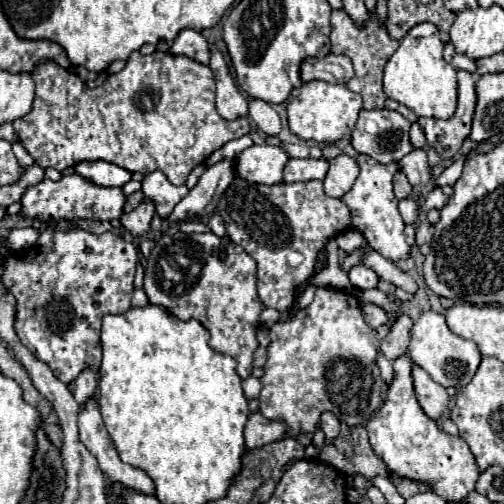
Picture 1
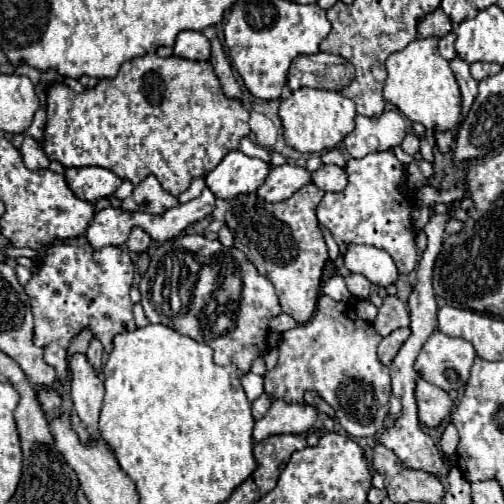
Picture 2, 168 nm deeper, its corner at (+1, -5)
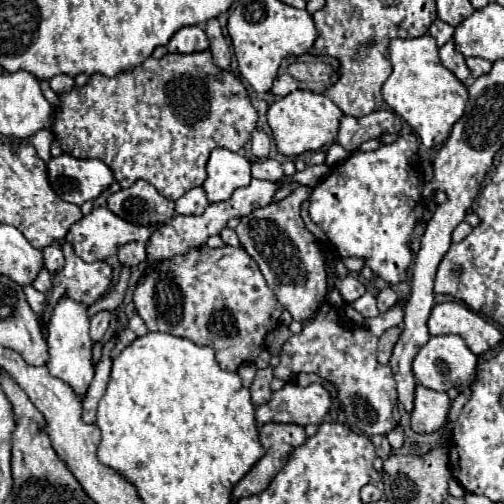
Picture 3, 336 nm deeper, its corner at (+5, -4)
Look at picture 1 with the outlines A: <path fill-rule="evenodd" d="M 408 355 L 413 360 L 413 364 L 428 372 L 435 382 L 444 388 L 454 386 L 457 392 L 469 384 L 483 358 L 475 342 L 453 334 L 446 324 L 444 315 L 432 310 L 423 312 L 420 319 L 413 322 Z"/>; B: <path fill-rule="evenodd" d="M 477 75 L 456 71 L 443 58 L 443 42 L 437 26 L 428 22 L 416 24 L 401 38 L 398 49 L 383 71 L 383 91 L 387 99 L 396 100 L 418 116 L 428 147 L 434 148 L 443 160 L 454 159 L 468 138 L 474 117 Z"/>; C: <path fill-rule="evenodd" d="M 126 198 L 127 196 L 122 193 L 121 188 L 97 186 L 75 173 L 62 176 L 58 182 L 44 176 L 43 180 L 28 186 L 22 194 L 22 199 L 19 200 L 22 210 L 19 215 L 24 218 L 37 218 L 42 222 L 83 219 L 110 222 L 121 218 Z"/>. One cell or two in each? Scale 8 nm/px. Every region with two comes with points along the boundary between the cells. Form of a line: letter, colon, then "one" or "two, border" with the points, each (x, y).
A: one
B: two, border (457, 71), (456, 106), (453, 114), (446, 119), (431, 116), (418, 117)
C: one

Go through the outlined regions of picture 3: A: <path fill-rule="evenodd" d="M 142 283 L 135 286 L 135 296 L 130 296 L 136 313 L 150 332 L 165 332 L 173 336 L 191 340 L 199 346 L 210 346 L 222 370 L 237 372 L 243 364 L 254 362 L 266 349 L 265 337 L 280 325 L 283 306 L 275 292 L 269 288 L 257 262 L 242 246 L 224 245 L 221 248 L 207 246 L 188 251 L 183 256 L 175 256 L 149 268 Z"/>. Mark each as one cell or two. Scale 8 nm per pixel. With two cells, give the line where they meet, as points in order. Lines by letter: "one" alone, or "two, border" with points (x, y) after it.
A: one

